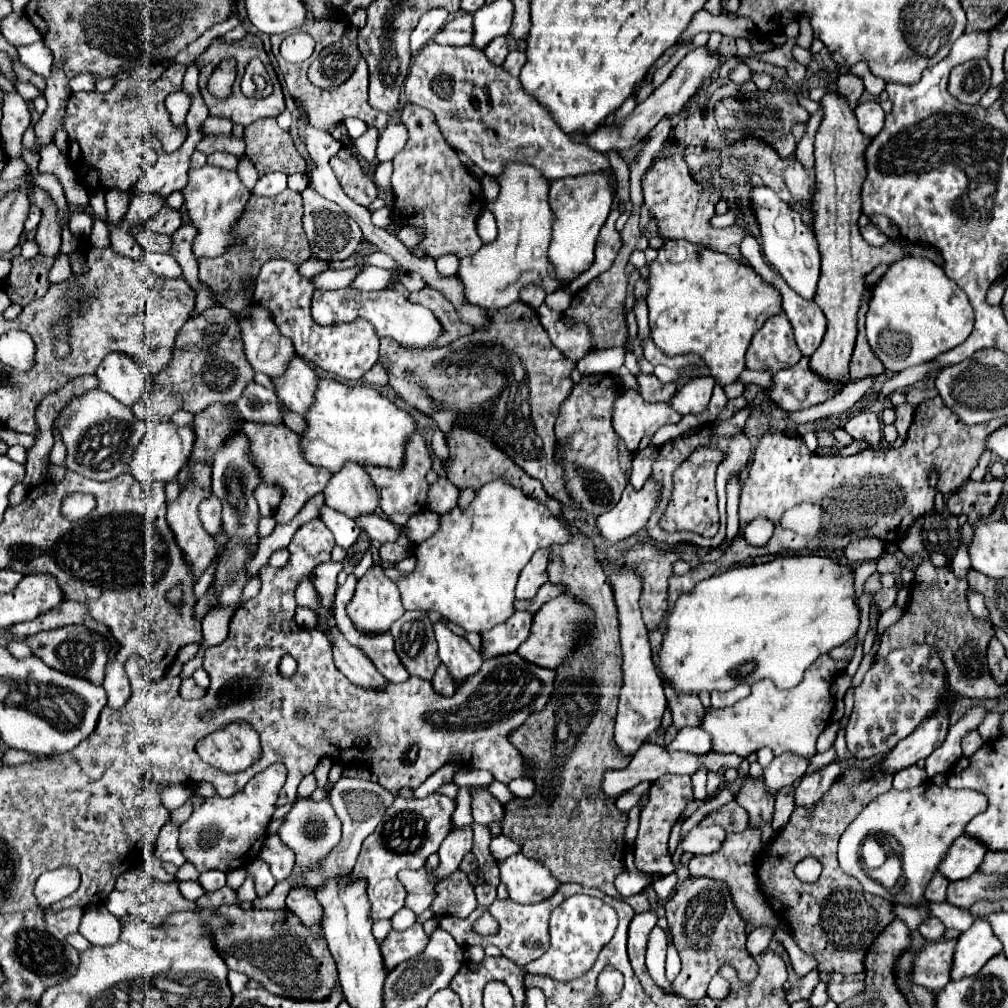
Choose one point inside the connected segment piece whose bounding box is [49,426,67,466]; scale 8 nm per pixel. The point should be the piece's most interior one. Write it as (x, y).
(57, 456)

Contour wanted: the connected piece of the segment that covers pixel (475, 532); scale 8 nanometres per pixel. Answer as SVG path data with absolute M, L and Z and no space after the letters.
M489 482L481 488L473 504L465 510L453 508L453 512L441 516L441 528L425 542L413 548L417 566L413 572L401 572L396 568L384 569L399 588L405 610L435 610L449 622L455 622L465 632L487 632L489 628L505 622L515 612L515 584L523 566L531 560L533 552L551 544L563 544L567 530L563 524L539 502L525 496L521 490L505 482Z

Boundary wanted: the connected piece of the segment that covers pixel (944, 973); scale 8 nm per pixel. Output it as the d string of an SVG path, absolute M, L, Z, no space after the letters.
M943 940L943 942L933 942L925 946L921 952L915 956L913 964L913 982L939 992L943 990L945 984L951 982L949 978L949 968L953 966L953 948L957 946L957 940Z

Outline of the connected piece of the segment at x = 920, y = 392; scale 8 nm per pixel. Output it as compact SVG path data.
M911 388L907 392L907 402L911 402L913 406L917 406L917 404L921 404L921 400L929 400L933 396L937 396L935 388Z

